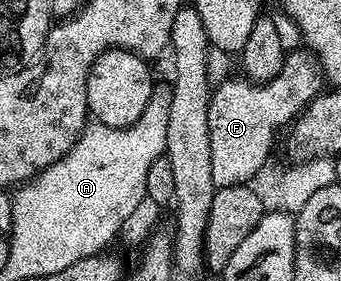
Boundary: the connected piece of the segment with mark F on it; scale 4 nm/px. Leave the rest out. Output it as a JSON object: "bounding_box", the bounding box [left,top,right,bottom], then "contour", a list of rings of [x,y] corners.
{"bounding_box":[208,48,324,187],"contour":[[[305,48],[289,51],[284,68],[272,80],[255,84],[245,77],[237,77],[219,86],[217,83],[208,104],[208,140],[212,140],[215,187],[247,185],[250,177],[269,160],[278,129],[293,123],[324,86],[318,59]]]}

